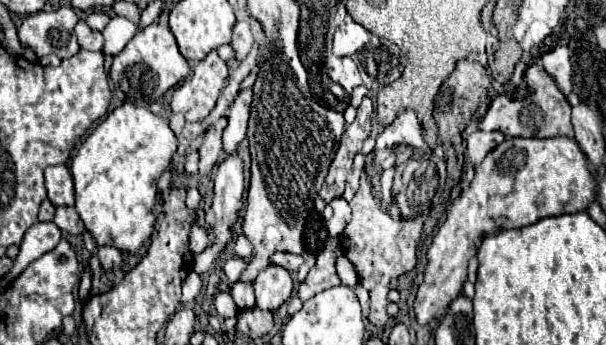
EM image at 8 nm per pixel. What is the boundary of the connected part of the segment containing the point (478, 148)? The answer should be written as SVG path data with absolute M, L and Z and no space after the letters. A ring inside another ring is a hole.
M475 131L475 133L471 133L469 139L467 139L469 161L471 161L473 165L479 165L479 163L485 159L485 155L487 155L493 147L497 147L503 139L505 139L505 135L499 133L499 131L491 131L491 133Z

